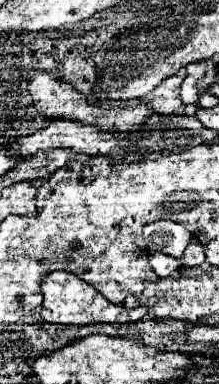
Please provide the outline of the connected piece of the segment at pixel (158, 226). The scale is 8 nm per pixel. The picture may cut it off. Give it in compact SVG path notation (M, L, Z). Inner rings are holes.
M154 221L144 227L144 243L150 253L164 253L180 259L194 235L174 221Z

